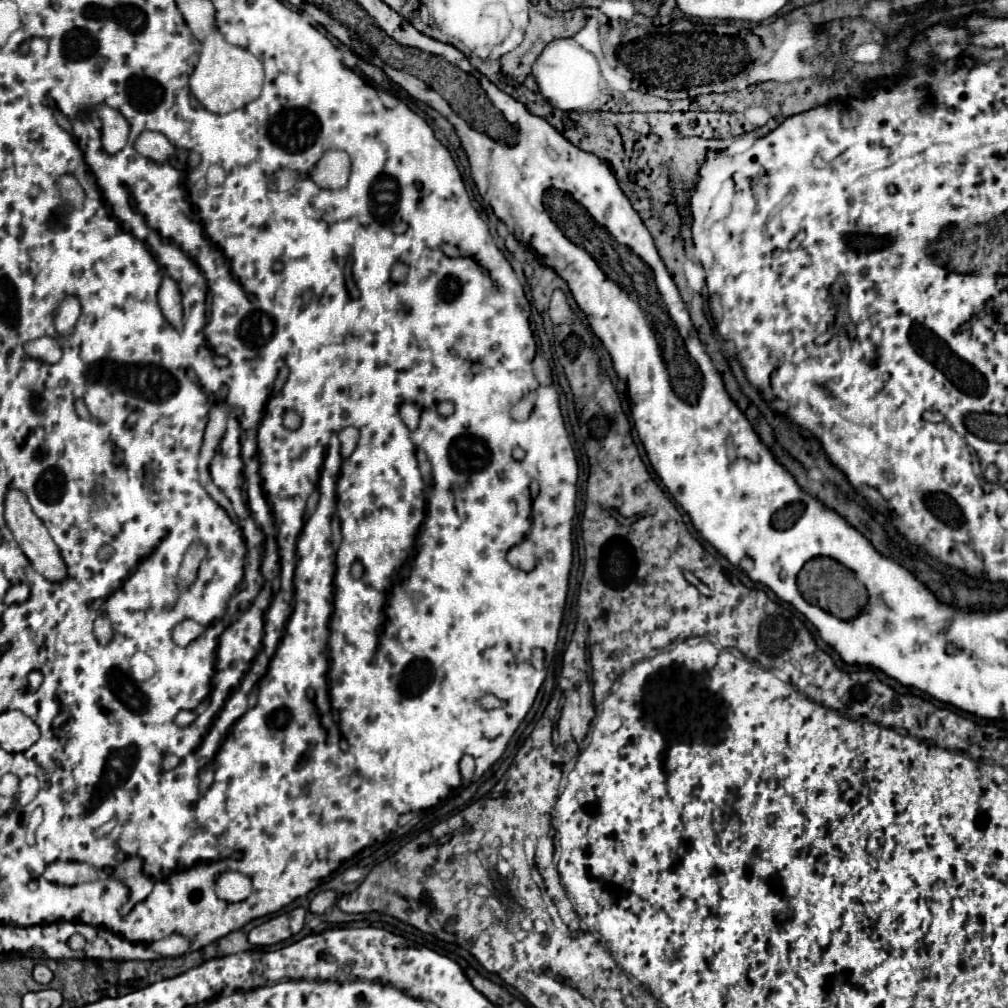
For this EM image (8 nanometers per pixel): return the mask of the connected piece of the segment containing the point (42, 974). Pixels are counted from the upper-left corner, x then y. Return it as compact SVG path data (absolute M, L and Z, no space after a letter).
M37 964L35 970L33 970L33 978L35 978L35 982L39 982L39 984L49 984L49 982L53 980L53 972L51 972L47 966Z

